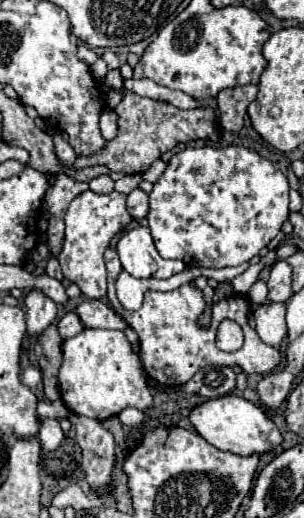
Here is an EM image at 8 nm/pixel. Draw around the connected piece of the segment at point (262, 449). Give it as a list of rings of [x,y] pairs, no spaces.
[[[224,395],[218,399],[210,399],[190,413],[190,421],[196,427],[196,431],[216,449],[230,451],[234,455],[250,457],[250,455],[264,455],[268,451],[274,451],[282,443],[282,435],[274,421],[264,413],[262,407],[246,401],[244,397],[236,395]]]

